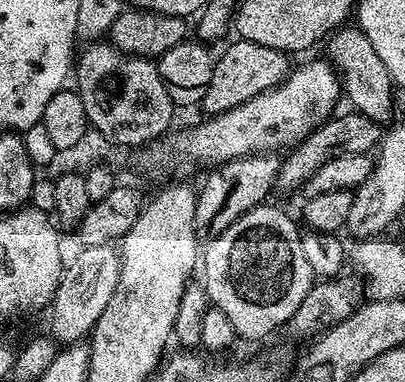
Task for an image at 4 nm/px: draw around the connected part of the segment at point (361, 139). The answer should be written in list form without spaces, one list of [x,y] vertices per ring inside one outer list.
[[[354,111],[341,113],[328,117],[308,137],[303,138],[298,145],[294,146],[294,149],[286,154],[286,156],[288,155],[287,158],[284,156],[280,160],[279,170],[275,176],[274,188],[276,190],[295,188],[298,190],[331,157],[341,156],[345,153],[349,155],[357,155],[358,153],[370,154],[380,144],[380,122],[369,119],[363,113],[356,113]]]

